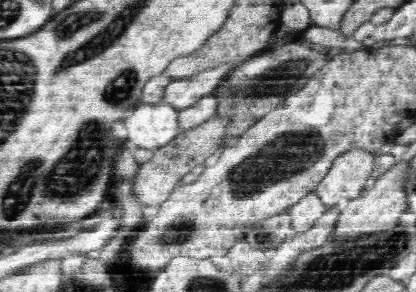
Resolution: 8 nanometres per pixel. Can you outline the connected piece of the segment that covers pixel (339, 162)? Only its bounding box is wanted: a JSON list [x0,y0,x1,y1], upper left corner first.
[313,147,375,206]

